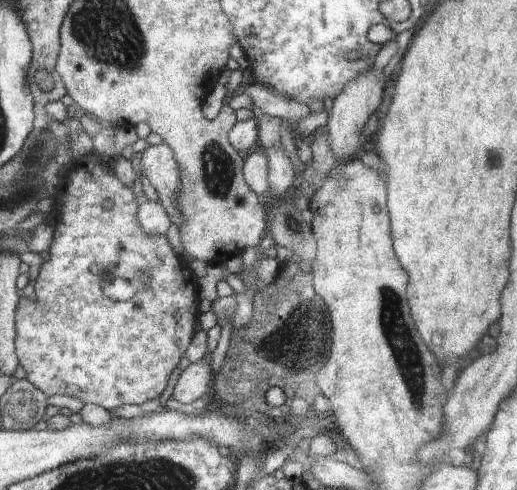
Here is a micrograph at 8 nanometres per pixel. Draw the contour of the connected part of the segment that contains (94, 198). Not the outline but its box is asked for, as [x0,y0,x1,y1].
[17,153,198,412]

